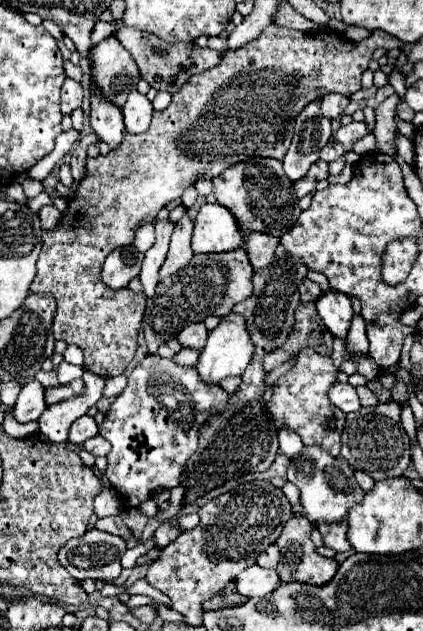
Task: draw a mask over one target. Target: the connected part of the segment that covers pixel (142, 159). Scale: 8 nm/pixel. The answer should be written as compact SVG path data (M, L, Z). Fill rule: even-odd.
M271 25L263 29L259 39L223 53L217 67L193 75L183 89L173 95L171 105L165 111L153 111L149 131L141 135L125 133L123 143L107 155L87 157L85 179L73 199L69 199L67 211L61 215L53 229L43 229L43 249L39 255L37 275L31 283L31 291L47 291L57 301L53 317L53 337L65 343L81 347L85 355L85 369L99 377L121 375L137 351L137 335L145 313L145 293L133 293L129 289L113 291L101 281L101 267L107 255L123 245L131 245L135 229L155 219L155 215L175 199L181 199L183 191L197 179L215 179L227 167L245 161L249 157L273 157L283 159L291 145L295 117L303 107L327 93L353 95L361 89L361 75L369 69L369 61L375 49L401 47L399 39L375 31L355 47L343 41L327 27L317 33L301 33Z

